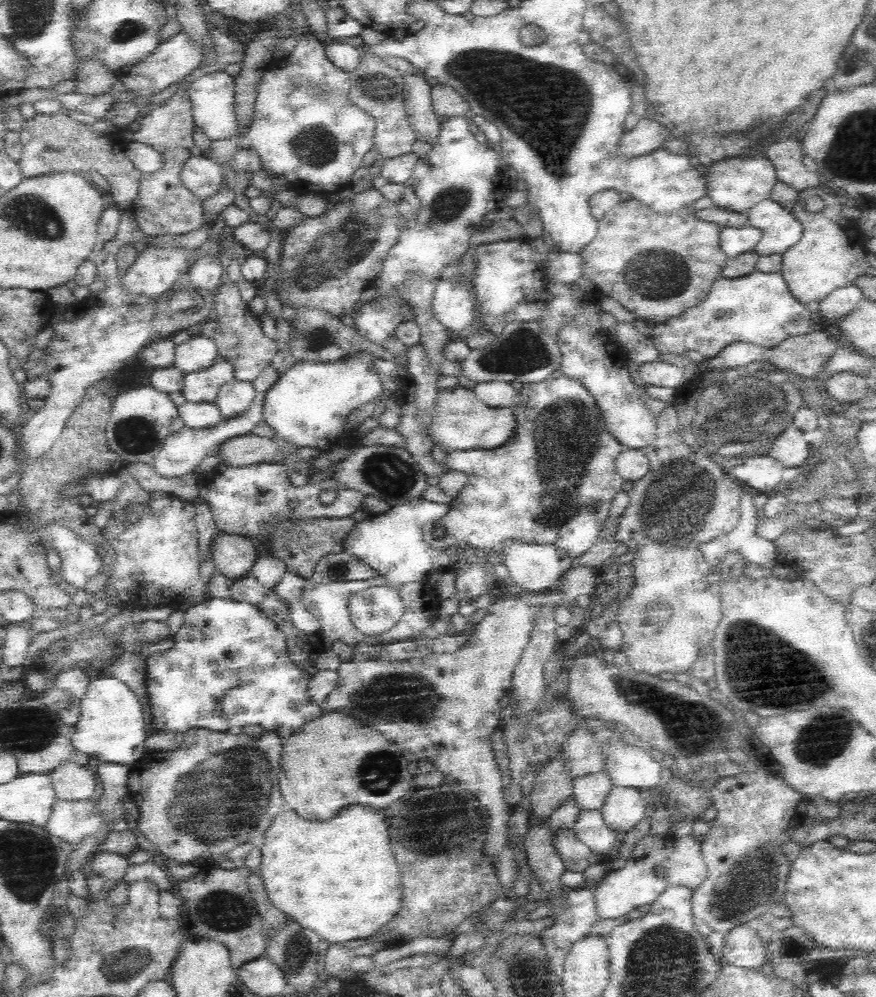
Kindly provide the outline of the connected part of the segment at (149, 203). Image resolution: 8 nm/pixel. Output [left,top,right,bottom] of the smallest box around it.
[131,146,204,236]

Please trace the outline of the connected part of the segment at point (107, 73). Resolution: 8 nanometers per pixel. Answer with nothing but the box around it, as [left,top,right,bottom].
[74,58,117,95]

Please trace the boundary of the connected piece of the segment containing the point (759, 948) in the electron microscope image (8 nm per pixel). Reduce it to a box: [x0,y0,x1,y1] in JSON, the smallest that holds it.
[720,923,768,969]

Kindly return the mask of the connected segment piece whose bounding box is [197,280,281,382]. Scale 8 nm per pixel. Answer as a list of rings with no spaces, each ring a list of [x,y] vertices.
[[[231,281],[222,283],[214,290],[214,307],[210,318],[197,332],[212,339],[217,346],[218,355],[224,357],[234,365],[234,378],[239,381],[253,382],[253,380],[270,365],[270,360],[280,349],[280,342],[276,342],[264,335],[258,316],[255,316],[240,296],[238,286]]]

